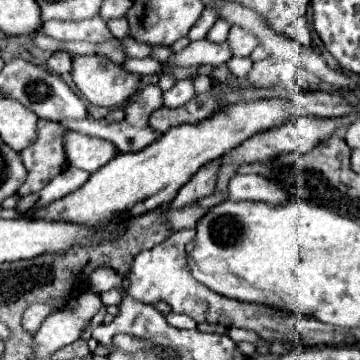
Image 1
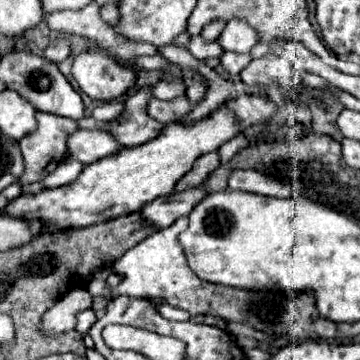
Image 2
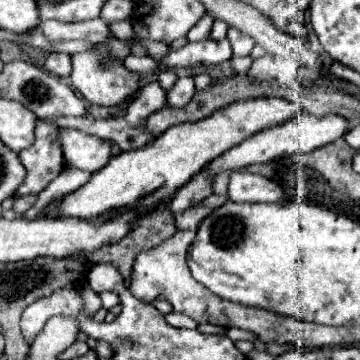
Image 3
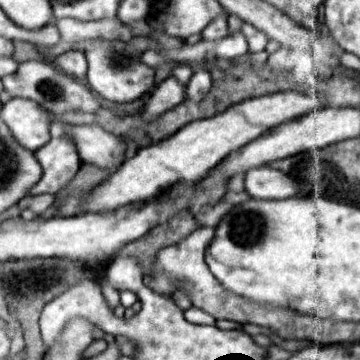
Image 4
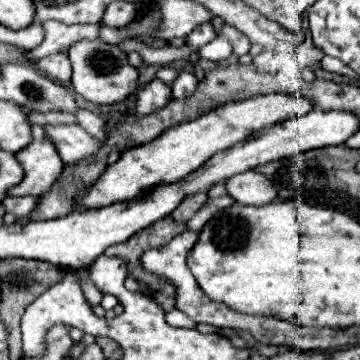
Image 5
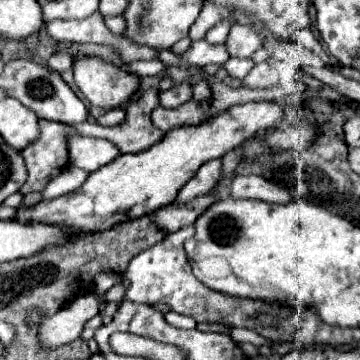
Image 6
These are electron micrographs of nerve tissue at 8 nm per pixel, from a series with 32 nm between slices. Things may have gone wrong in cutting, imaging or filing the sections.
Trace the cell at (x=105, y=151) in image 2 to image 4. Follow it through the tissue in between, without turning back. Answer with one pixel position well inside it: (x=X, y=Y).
(x=97, y=147)

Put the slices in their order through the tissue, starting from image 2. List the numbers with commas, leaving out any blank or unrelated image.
2, 6, 1, 3, 4, 5

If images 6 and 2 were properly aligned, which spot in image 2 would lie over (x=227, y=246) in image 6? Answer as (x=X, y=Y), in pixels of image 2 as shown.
(x=223, y=239)

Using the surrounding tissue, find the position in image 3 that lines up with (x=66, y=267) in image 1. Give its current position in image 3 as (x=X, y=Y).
(x=66, y=267)

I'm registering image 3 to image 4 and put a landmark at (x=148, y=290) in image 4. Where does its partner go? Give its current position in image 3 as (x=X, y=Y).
(x=129, y=293)

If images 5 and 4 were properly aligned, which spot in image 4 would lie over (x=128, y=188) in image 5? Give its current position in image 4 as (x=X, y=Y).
(x=145, y=185)

